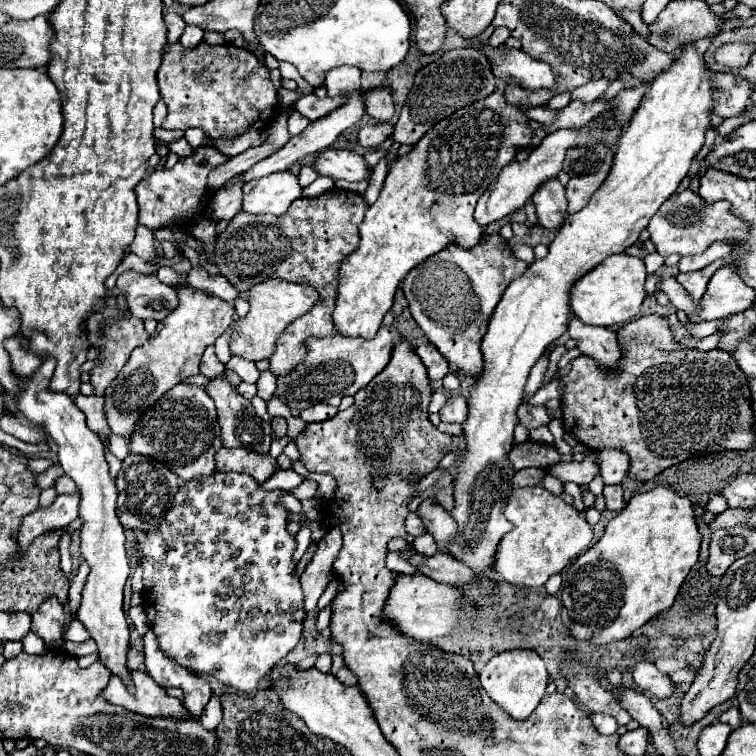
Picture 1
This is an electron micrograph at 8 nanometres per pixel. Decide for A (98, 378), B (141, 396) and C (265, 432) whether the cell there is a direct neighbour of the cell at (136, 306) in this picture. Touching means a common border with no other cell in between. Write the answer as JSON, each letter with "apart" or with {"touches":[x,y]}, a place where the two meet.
{"A":{"touches":[136,316]},"B":{"touches":[175,307]},"C":"apart"}

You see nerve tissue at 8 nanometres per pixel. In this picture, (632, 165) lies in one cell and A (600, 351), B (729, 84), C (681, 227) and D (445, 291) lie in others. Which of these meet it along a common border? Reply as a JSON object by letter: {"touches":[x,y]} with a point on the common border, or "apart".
{"A":{"touches":[568,322]},"B":{"touches":[716,92]},"C":{"touches":[657,209]},"D":{"touches":[491,317]}}

